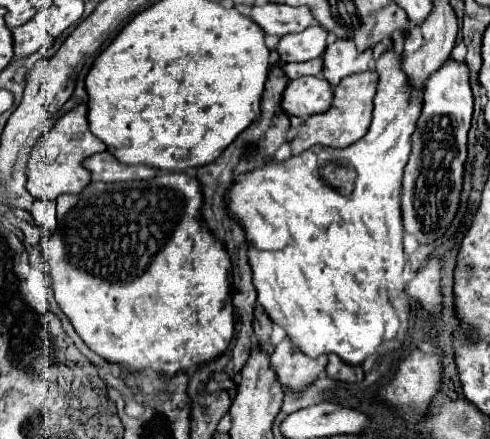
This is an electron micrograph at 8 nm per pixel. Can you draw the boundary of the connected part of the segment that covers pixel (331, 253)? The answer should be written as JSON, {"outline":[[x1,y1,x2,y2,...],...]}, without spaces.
{"outline":[[394,48,386,50,378,60,376,60,376,72,380,76,378,82,378,92,374,96,374,118,372,124,366,132,364,138,360,138,358,142,354,142,348,148,338,150,338,158,334,158,334,162,342,164,342,166,354,166,358,172,358,178,352,186,350,192,338,192,338,188,332,188,330,184,324,182,324,178,318,172,318,158,312,150,306,150,298,156,292,156,284,162,276,162,270,160,266,162,262,168,256,168,254,172,246,172,244,176,236,176,236,180,232,182,232,186,228,188,228,212,232,212,232,220,236,224,240,224,244,228,246,234,246,246,248,246,248,260,250,260,250,268,252,268,252,280,258,292,258,304,268,312,268,316,286,330,286,336,290,336,292,344,296,344,296,348,300,352,304,352,306,356,320,356,320,354,332,354,336,352,344,362,348,364,362,364,366,360,366,356,376,354,376,356,384,356,390,350,396,350,402,346,404,336,408,332,408,316,410,316,410,306,408,300,404,300,402,292,404,292,404,282,402,282,402,270,404,270,404,250,402,250,402,208,400,208,400,188,402,188,402,174,404,174,404,166,408,162,410,150,412,150,412,134,416,130,416,122,420,118,422,112,422,92,418,88,412,88,408,82,406,72,402,70,402,54,396,54]]}

